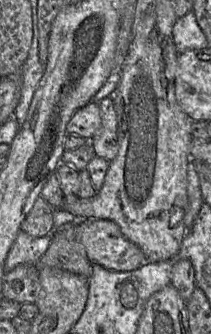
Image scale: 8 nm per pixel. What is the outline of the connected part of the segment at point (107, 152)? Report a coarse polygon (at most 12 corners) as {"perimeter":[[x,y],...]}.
{"perimeter":[[112,97],[100,101],[101,126],[89,141],[111,162],[119,150]]}

